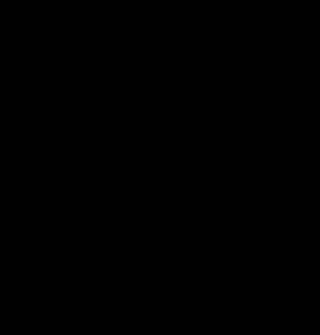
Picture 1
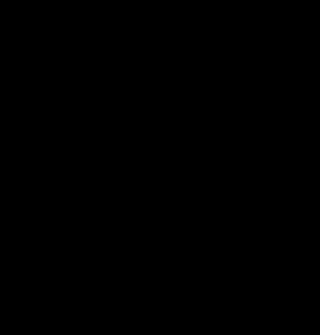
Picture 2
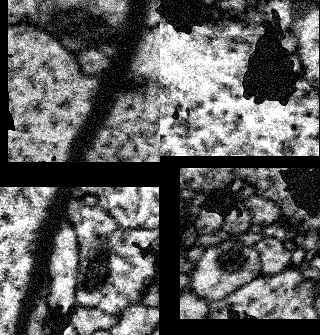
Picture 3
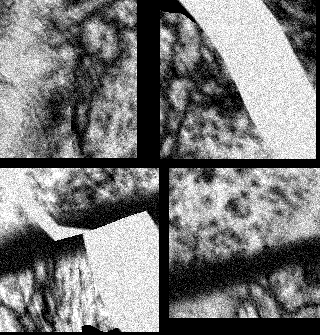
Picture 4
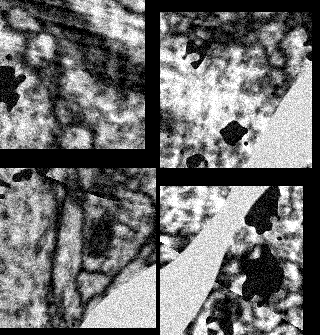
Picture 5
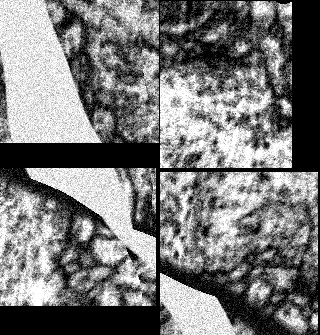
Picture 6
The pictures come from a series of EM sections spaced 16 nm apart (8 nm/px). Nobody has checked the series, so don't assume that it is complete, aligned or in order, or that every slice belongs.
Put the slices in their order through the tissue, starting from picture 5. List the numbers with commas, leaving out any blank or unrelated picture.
5, 3, 4, 6

